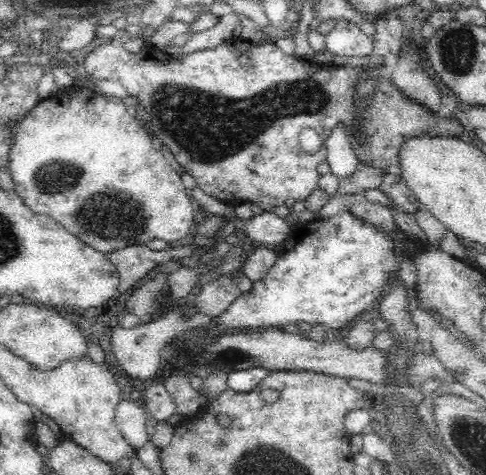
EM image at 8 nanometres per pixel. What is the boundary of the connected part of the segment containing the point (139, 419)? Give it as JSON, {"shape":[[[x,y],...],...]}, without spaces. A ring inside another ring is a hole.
{"shape":[[[121,400],[116,407],[114,422],[121,435],[129,442],[135,451],[141,449],[150,437],[145,428],[147,413],[141,403],[127,402]]]}

